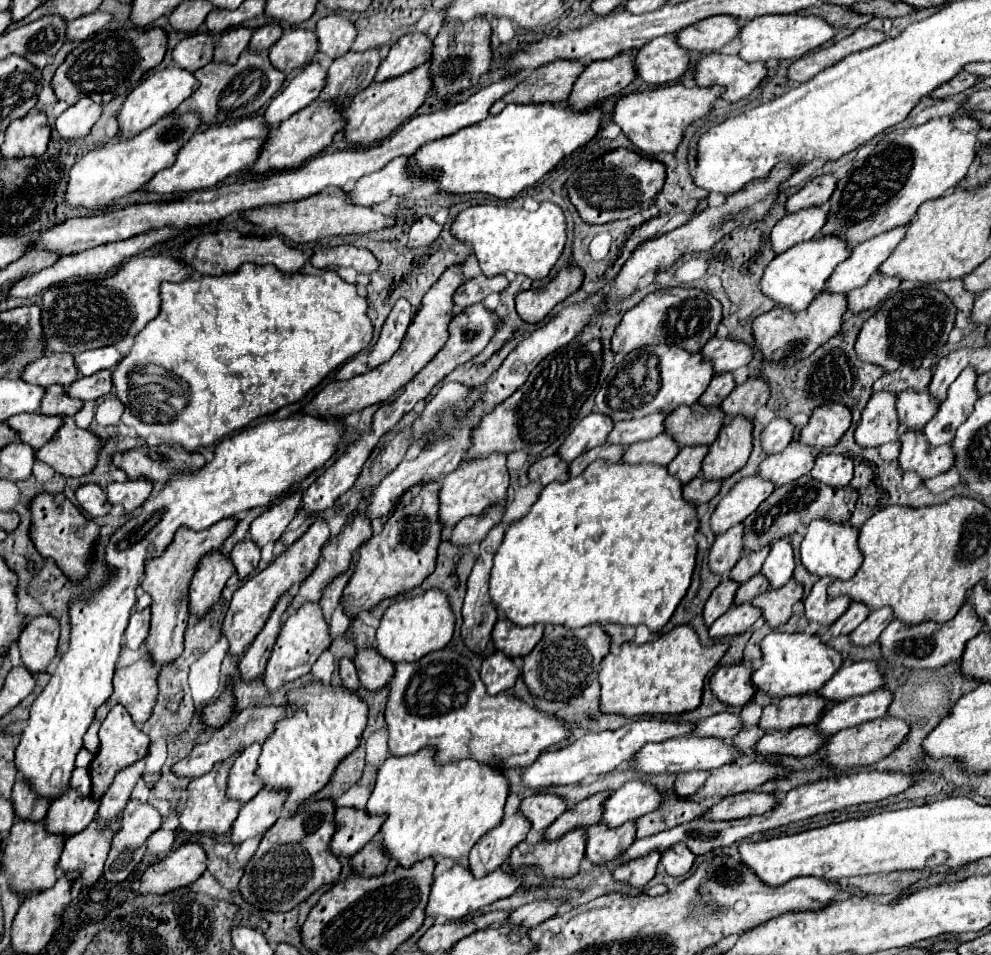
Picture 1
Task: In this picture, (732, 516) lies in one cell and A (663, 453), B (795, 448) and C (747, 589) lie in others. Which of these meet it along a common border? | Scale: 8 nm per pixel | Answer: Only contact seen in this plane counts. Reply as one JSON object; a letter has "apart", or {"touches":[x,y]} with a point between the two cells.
{"A":"apart","B":{"touches":[766,479]},"C":"apart"}

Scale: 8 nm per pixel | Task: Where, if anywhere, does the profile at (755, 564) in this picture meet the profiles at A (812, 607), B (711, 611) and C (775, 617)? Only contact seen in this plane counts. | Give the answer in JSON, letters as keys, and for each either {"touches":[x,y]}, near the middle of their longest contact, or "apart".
{"A":"apart","B":{"touches":[733,579]},"C":"apart"}

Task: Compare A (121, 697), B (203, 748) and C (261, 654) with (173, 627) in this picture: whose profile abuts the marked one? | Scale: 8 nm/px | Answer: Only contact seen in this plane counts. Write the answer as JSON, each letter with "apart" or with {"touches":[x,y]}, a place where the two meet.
{"A":{"touches":[153,658]},"B":"apart","C":"apart"}

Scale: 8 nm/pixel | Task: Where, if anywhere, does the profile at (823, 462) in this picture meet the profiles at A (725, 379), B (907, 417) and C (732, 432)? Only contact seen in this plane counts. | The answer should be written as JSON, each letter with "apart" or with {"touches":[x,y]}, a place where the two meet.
{"A":"apart","B":"apart","C":"apart"}

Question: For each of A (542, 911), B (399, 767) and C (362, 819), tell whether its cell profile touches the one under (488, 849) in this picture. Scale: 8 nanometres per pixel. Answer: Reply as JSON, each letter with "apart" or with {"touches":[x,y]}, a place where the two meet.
{"A":"apart","B":{"touches":[483,835]},"C":"apart"}

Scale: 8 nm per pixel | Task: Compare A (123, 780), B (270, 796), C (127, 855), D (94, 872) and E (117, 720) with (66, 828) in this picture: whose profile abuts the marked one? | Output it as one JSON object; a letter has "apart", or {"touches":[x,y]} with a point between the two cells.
{"A":{"touches":[98,808]},"B":"apart","C":"apart","D":{"touches":[82,829]},"E":{"touches":[95,796]}}

